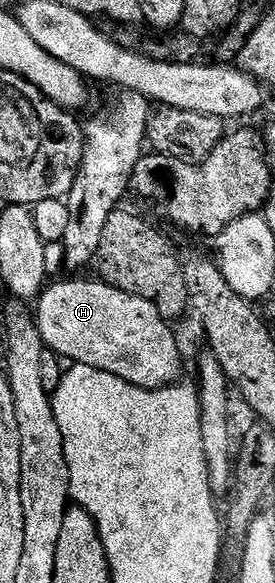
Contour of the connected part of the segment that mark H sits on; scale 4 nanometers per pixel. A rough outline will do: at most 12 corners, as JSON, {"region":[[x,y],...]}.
{"region":[[94,281],[35,302],[48,352],[140,389],[180,378],[172,324]]}

